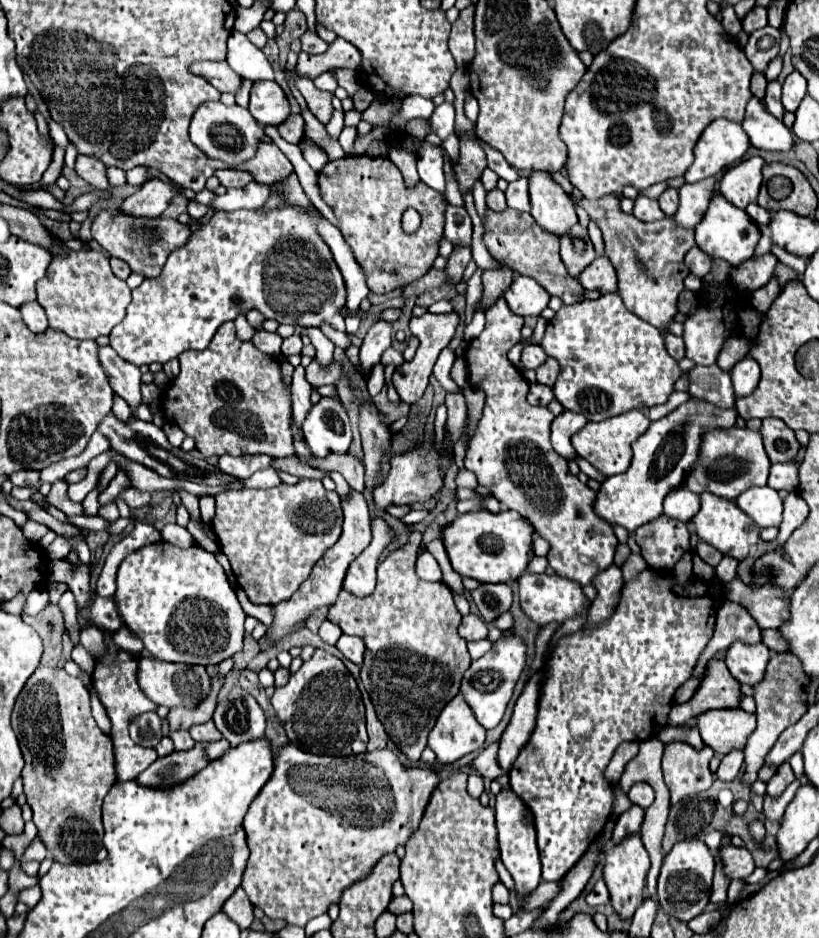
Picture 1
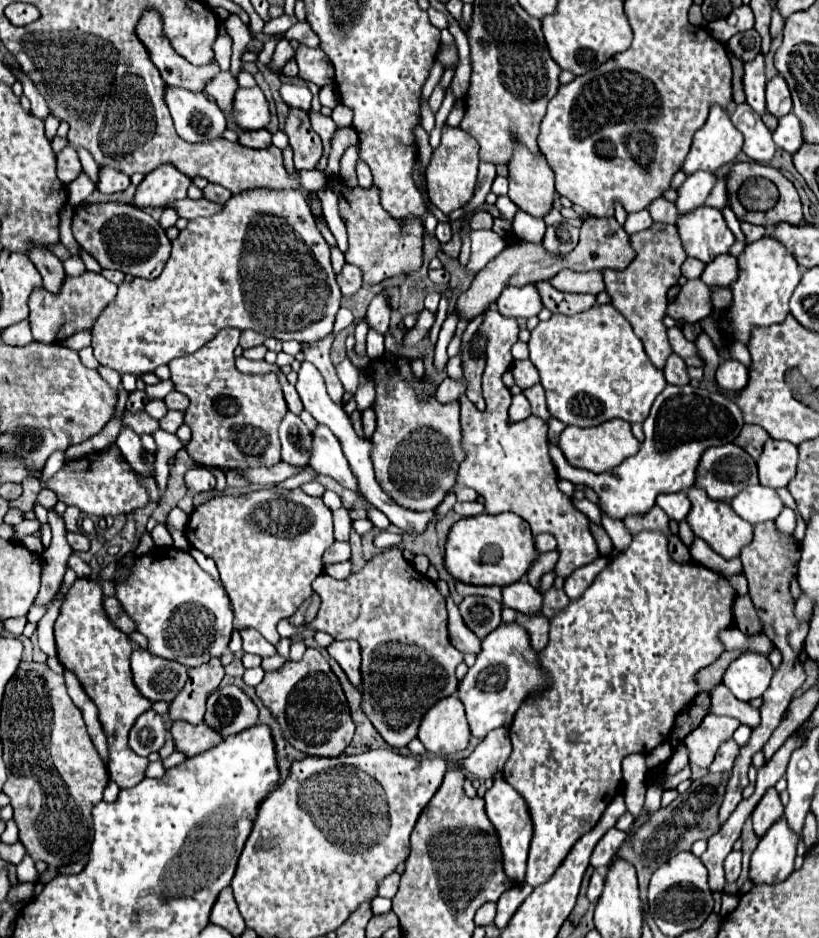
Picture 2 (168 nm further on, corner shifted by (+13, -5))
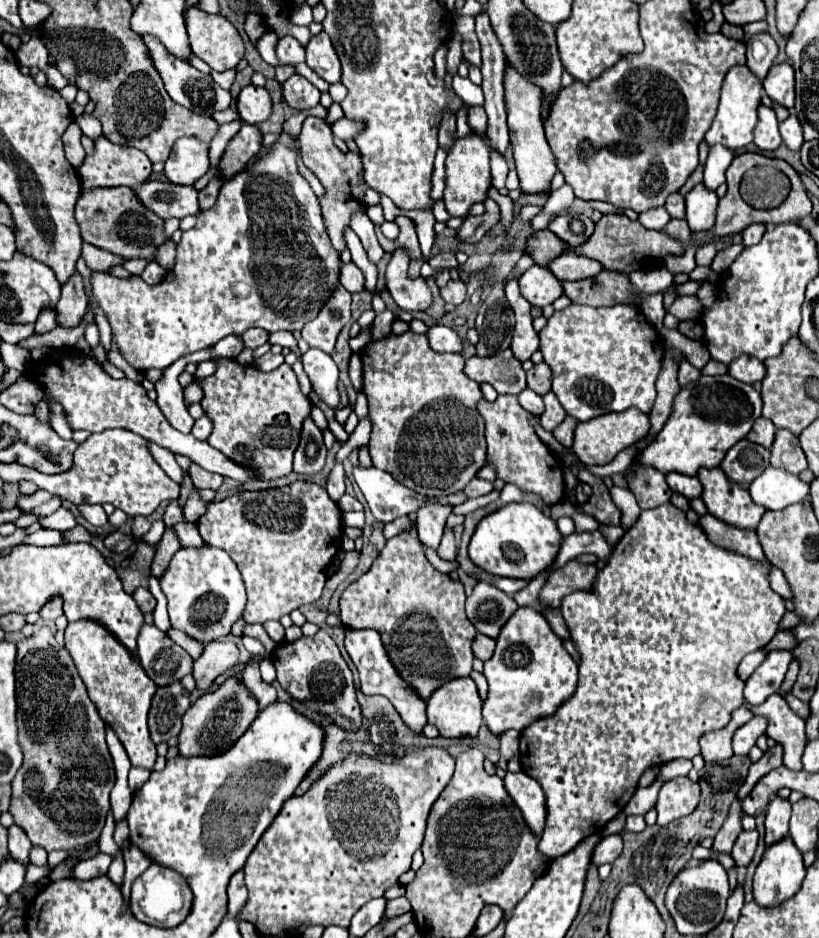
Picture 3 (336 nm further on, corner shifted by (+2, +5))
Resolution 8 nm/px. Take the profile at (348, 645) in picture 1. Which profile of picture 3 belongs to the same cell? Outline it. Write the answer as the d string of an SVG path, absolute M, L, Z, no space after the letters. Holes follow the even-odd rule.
M346 630L346 650L348 650L352 662L356 664L358 672L360 672L360 690L364 694L382 694L382 696L386 696L394 704L398 714L402 716L404 724L412 732L420 734L424 724L428 722L428 718L426 718L426 702L414 692L414 688L408 682L404 682L400 678L398 670L394 668L390 656L388 656L388 652L386 652L386 648L382 644L380 634L376 630Z

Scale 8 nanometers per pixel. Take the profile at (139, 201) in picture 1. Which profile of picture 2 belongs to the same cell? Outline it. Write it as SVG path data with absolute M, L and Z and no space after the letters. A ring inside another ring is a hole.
M163 166L155 172L147 174L143 182L137 186L137 192L133 196L133 206L137 208L149 208L159 206L165 208L173 204L175 200L187 198L187 188L191 180L187 176L181 176L177 168Z

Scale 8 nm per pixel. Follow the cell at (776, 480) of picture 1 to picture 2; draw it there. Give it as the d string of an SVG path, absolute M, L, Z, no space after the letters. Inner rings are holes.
M769 440L763 448L759 466L759 484L769 488L787 486L795 478L797 446L785 440Z

